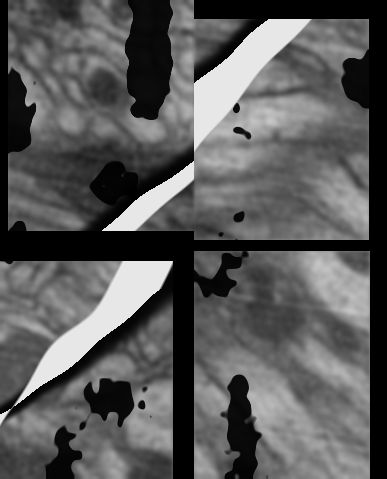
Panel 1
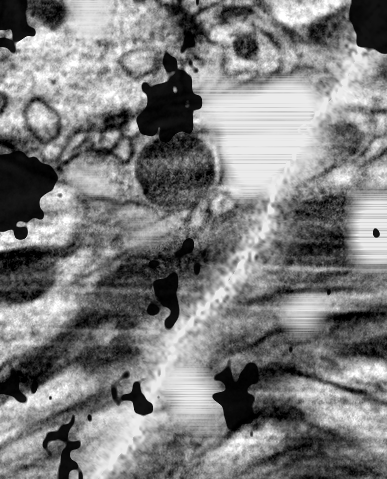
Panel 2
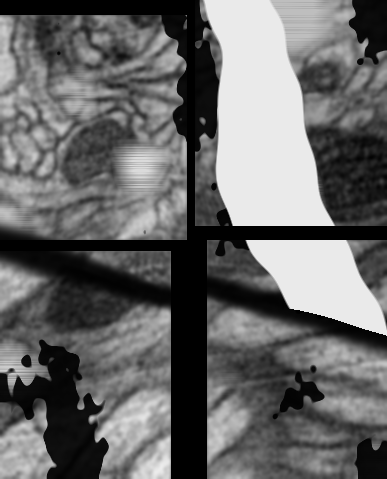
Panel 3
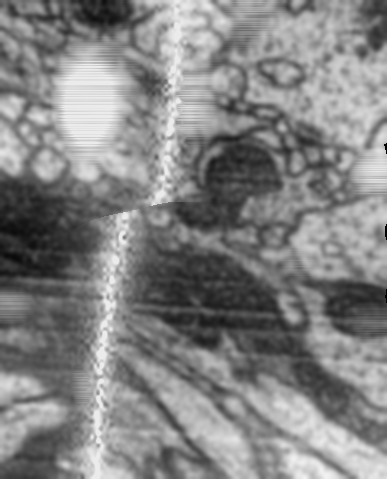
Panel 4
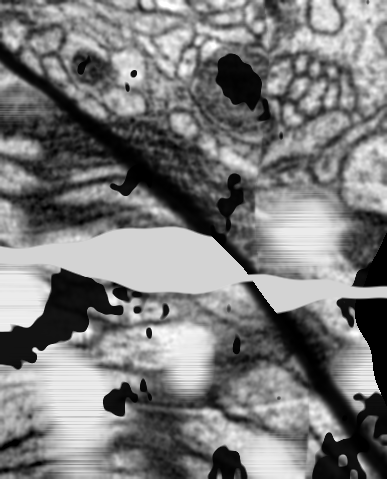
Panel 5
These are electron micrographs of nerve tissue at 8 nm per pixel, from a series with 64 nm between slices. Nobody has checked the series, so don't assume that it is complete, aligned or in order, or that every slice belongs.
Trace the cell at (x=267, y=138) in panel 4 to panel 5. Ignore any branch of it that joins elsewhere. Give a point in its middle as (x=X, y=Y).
(x=239, y=35)

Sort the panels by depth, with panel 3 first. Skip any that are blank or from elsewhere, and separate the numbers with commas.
3, 5, 1, 2, 4

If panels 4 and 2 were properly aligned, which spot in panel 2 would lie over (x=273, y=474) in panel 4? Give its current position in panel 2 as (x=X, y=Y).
(x=88, y=449)

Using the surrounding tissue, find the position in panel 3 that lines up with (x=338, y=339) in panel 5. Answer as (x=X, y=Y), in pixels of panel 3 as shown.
(x=44, y=282)

